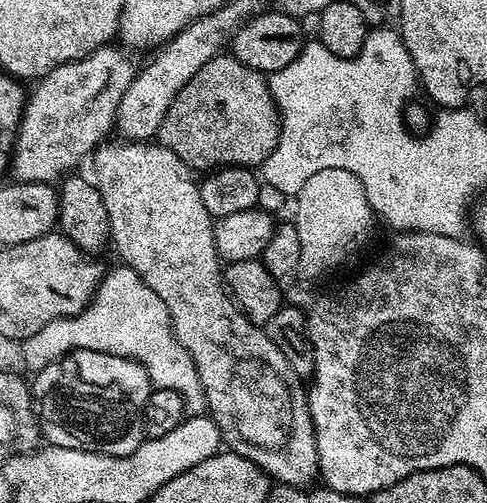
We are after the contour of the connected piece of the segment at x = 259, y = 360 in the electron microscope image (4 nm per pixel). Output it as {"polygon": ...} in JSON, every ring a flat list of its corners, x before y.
{"polygon":[[108,140,95,150,93,154,94,161,95,174,93,174,93,180,95,186,101,191,101,199,105,199,105,211,109,211,110,244,113,249,115,245,116,251,119,252,119,257,123,260,120,262,126,268,132,269,149,287,153,287,153,291,157,291,157,295,161,295,161,303,165,303,165,307,171,316,171,330,175,333,177,343,181,343,181,347,185,347,185,351,189,351,189,355,197,367,197,375,201,379,201,387,207,400,206,412,217,423,222,444,230,452,241,455,245,459,252,461,257,467,261,467,261,471,265,471,272,482,280,485,310,486,314,482,311,480,316,480,319,477,319,456,317,455,313,419,307,406,307,389,301,378,293,371,289,359,285,359,285,355,281,355,277,343,273,343,273,339,269,339,266,328,253,324,228,293,225,284,225,273,221,268,221,258,215,246,215,226,209,211,205,211,205,203,201,203,199,181,196,178,191,178,194,177,193,170,173,150,151,141]]}

